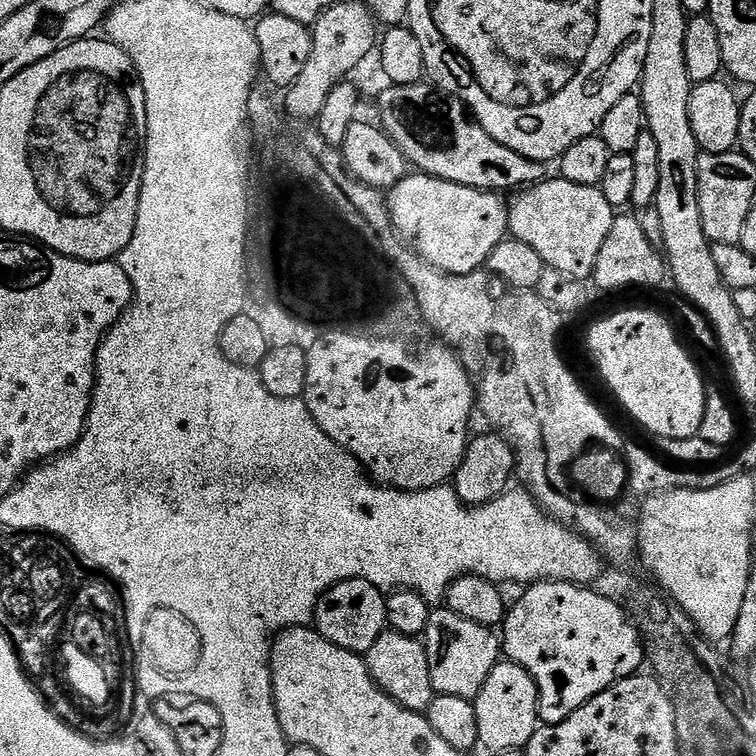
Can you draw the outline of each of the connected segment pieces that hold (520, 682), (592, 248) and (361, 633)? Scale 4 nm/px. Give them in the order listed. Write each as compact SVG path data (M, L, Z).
M501 662L494 666L494 670L490 670L490 678L486 678L474 703L478 714L480 744L488 747L492 754L527 748L541 723L538 686L525 668L511 662Z
M545 178L521 191L508 210L511 239L526 242L543 258L547 267L584 282L595 273L602 246L616 221L617 213L606 202L599 186L574 186L559 178Z
M347 580L334 585L320 596L314 627L326 639L334 642L334 646L366 654L370 646L374 646L374 642L378 642L380 635L385 632L387 623L385 593L365 580Z

